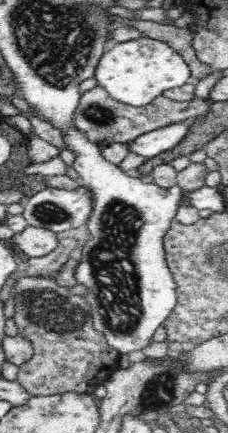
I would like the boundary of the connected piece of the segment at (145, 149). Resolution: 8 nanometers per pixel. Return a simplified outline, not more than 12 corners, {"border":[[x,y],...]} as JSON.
{"border":[[190,120],[168,124],[127,143],[154,158],[180,144]]}

